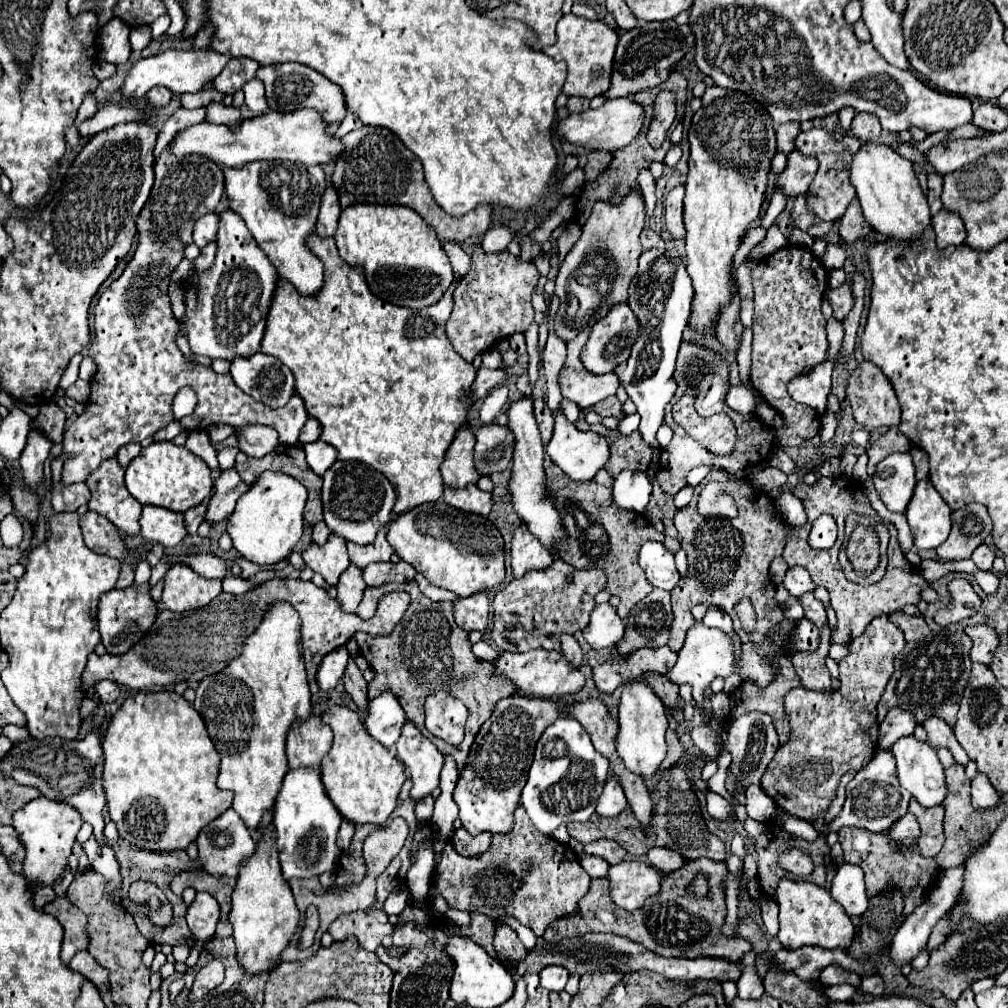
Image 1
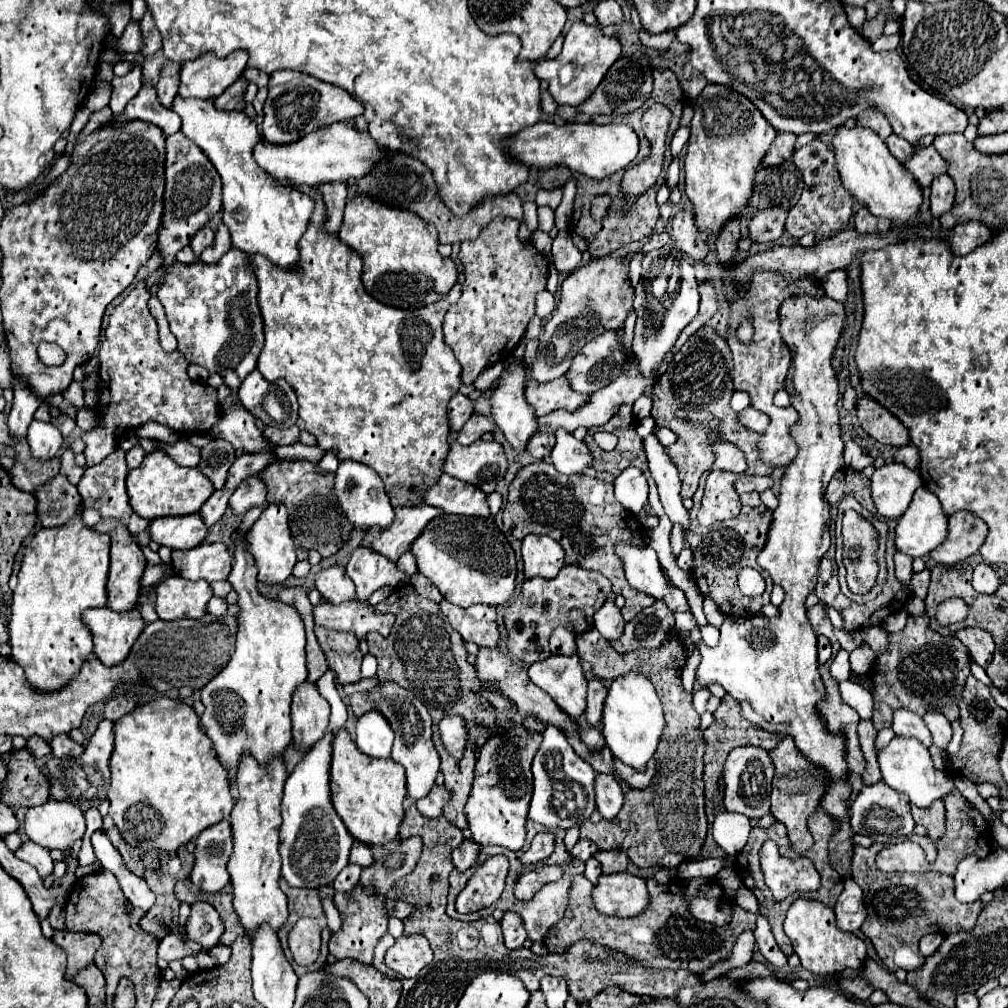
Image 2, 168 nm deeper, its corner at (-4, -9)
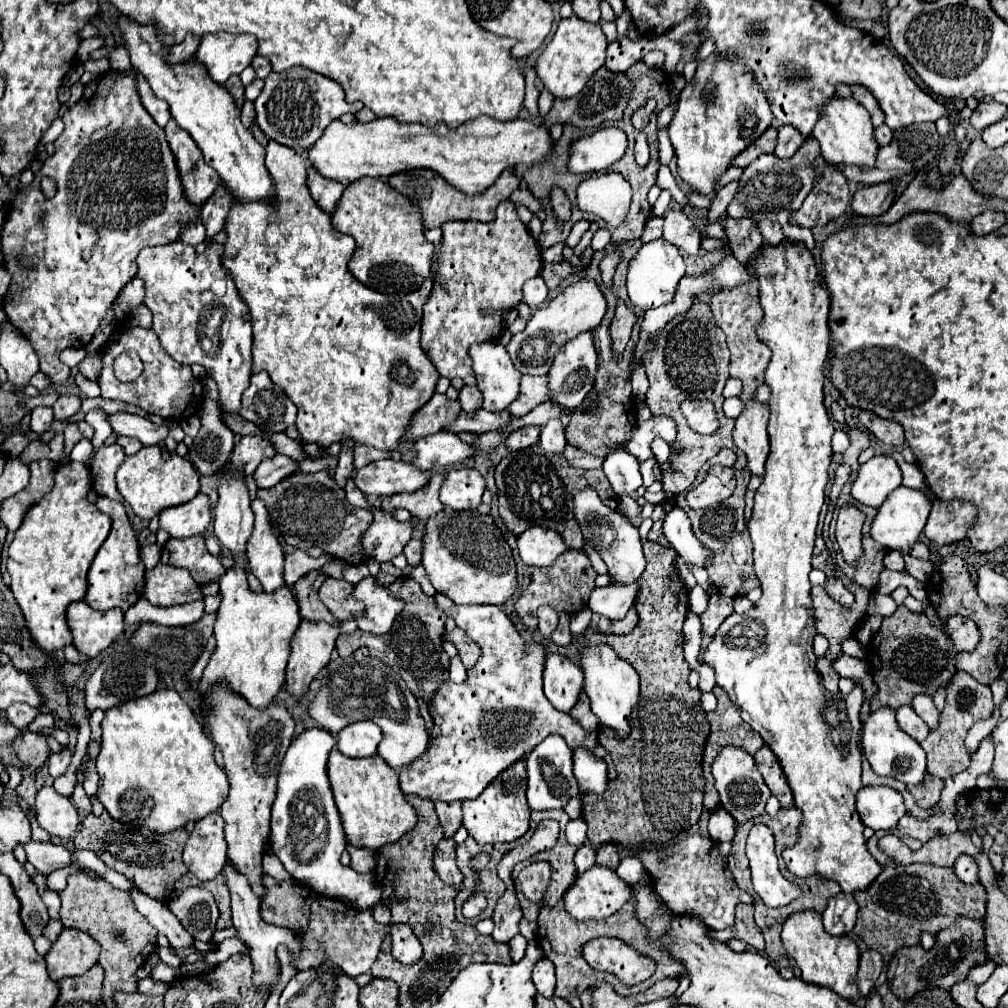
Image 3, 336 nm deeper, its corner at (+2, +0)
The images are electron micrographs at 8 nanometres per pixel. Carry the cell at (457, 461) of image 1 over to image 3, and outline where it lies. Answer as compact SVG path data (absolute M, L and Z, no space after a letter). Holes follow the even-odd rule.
M464 386L464 388L460 390L458 400L460 400L462 410L472 412L472 410L482 408L482 394L480 394L480 390L478 390L476 386Z

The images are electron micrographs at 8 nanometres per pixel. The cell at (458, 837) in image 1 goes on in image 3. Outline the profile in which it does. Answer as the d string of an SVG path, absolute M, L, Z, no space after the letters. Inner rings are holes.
M444 838L436 846L434 868L444 882L448 882L448 884L460 884L462 882L462 874L456 866L456 842L454 842L454 838Z

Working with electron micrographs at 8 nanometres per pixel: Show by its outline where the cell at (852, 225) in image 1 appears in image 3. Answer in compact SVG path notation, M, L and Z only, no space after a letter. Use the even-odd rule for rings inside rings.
M882 182L882 184L872 184L856 190L850 206L856 216L874 218L884 214L892 206L892 200L894 200L892 182Z

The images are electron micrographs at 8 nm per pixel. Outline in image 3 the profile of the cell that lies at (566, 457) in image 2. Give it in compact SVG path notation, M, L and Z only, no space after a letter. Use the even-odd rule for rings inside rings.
M560 420L548 422L540 432L540 448L550 454L562 454L566 448L566 434Z

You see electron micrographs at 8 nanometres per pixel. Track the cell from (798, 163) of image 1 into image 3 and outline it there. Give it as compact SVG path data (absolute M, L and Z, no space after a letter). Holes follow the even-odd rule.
M726 218L724 230L734 250L734 256L740 258L740 262L748 262L764 246L764 238L758 230L758 224L750 218Z

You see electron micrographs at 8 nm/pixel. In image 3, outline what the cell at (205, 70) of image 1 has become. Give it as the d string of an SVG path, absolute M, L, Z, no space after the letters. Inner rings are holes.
M208 34L200 40L194 58L206 66L214 82L224 84L232 74L240 74L250 66L256 46L252 34Z

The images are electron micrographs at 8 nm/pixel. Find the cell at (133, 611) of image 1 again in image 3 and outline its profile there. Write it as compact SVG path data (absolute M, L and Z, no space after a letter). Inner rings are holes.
M72 602L66 616L74 634L74 646L86 658L98 656L124 632L124 612L116 608L98 612L86 602Z

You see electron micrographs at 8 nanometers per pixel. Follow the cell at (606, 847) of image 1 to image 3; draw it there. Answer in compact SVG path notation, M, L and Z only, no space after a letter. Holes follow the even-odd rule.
M604 844L604 846L600 846L596 852L598 852L598 854L596 854L596 864L608 866L608 868L612 868L612 870L618 868L620 858L618 858L618 846L616 846L616 844Z

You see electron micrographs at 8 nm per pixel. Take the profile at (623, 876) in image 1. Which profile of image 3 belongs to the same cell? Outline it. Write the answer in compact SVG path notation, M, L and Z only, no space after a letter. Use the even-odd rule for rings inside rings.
M592 866L578 876L574 886L564 894L566 910L576 920L608 918L632 896L630 884L626 884L614 870L606 866Z

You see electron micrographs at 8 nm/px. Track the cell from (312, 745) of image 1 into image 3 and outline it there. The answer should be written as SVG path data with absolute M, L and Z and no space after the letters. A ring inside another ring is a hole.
M302 620L292 640L292 654L286 668L286 692L302 698L308 694L310 682L330 662L334 642L340 634L340 626L326 622Z

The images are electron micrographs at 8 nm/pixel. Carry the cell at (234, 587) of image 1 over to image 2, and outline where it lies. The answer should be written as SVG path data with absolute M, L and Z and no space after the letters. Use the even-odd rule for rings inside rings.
M212 597L212 599L210 599L210 603L206 605L206 613L216 615L216 617L224 615L224 613L226 613L226 609L228 609L228 605L226 605L226 601L224 601L224 599L220 599L220 597Z

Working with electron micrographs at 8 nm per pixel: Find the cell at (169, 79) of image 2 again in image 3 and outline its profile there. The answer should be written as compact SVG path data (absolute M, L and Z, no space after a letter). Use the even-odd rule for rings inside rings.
M188 34L188 38L184 38L184 42L180 42L180 44L176 44L176 46L171 46L169 48L168 54L165 57L166 62L173 65L176 64L176 62L184 62L184 60L188 60L188 58L196 52L198 42L200 42L198 36Z

